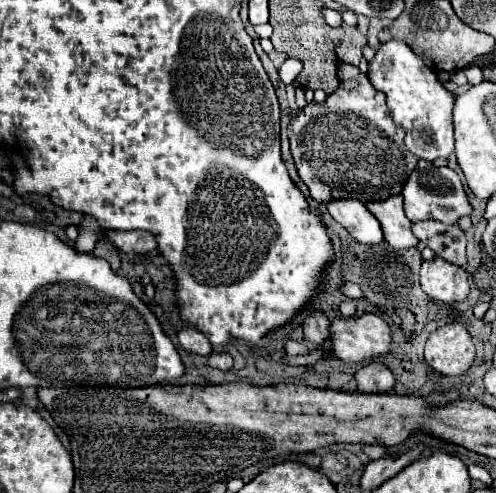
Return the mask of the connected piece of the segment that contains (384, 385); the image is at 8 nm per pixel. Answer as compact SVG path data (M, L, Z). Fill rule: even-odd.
M371 361L369 365L363 365L355 373L355 379L359 385L359 393L383 393L383 391L391 391L395 385L393 373L379 361Z

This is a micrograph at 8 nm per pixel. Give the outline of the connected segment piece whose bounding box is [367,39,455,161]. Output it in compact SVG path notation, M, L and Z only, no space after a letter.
M387 41L379 47L379 51L375 53L375 59L369 63L369 81L377 91L383 91L387 95L387 105L391 109L391 117L397 125L405 127L407 135L405 135L405 145L411 153L415 153L419 159L425 161L433 161L433 159L449 159L449 155L453 153L453 103L455 97L451 91L447 91L439 81L437 75L425 65L425 61L421 57L417 57L413 53L413 49L403 43L403 41Z

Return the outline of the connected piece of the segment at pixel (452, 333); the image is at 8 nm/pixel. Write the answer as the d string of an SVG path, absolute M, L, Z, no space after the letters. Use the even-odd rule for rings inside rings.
M461 323L437 327L425 341L425 361L441 375L463 375L475 361L475 345Z

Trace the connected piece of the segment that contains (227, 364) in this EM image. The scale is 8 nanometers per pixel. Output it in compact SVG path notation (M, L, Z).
M211 353L208 356L207 365L221 371L229 371L232 369L232 357L226 353Z

